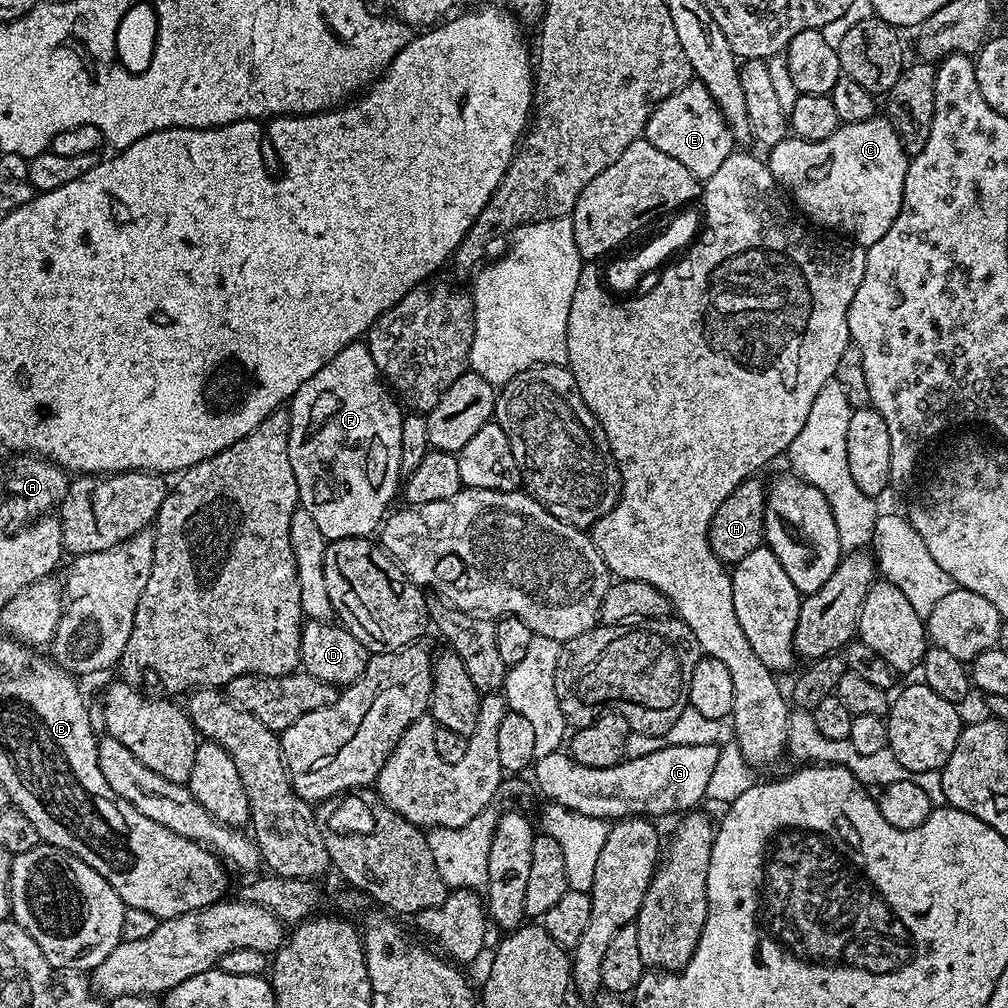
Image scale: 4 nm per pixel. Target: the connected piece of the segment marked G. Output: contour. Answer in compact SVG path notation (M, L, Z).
M715 744L702 746L668 746L652 751L648 755L626 758L612 767L586 767L573 759L564 750L556 751L547 756L537 758L533 763L532 775L537 788L544 796L544 800L566 806L584 817L599 820L617 821L630 816L657 818L668 814L686 814L695 809L700 800L704 800L708 793L711 775L714 774L715 763L721 747Z

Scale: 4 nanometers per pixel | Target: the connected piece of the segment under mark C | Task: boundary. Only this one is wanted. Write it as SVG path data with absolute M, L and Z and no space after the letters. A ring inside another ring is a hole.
M877 114L870 120L841 124L838 130L834 130L834 134L830 134L830 138L822 138L822 142L795 138L778 142L778 146L767 149L766 163L777 185L787 193L797 209L800 207L809 216L807 219L813 225L833 228L844 235L841 237L866 250L871 244L878 242L878 238L882 238L886 230L890 230L894 218L898 218L902 210L902 194L906 186L910 157L905 152L892 121Z

